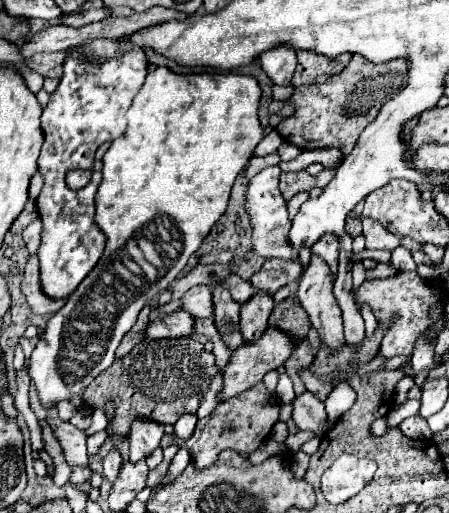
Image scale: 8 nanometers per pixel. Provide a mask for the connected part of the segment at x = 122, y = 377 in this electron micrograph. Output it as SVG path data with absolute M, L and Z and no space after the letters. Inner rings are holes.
M144 340L132 348L124 358L116 358L114 364L96 376L84 390L84 402L94 408L112 398L116 404L116 416L106 428L108 436L128 436L130 424L136 416L152 418L160 424L174 424L182 414L196 412L200 394L206 390L212 376L218 372L214 354L204 352L198 342L184 340ZM128 416L128 420L124 420Z

